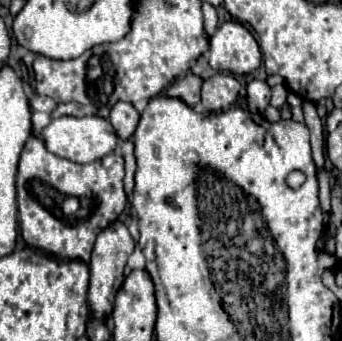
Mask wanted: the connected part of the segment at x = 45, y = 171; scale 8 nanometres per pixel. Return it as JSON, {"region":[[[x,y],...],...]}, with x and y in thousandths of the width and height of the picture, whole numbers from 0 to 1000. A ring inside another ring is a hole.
{"region":[[[88,405],[58,457],[47,522],[64,698],[82,721],[123,727],[170,757],[257,768],[287,680],[363,622],[357,528],[363,457],[351,422],[281,475],[216,481],[140,446],[117,405]]]}

